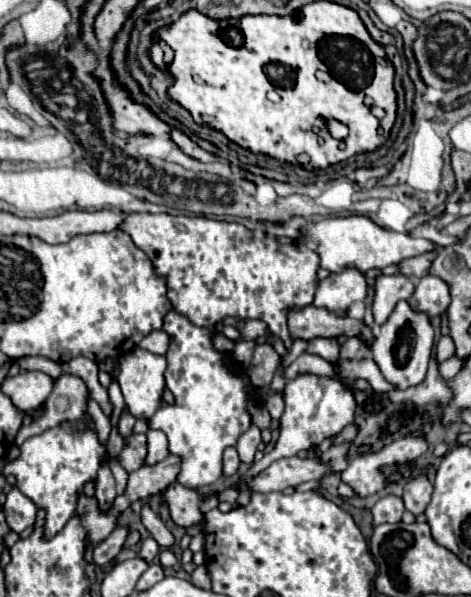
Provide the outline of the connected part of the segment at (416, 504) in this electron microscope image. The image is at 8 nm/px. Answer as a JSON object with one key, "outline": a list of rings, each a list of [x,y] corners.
{"outline":[[[425,474],[415,476],[405,484],[405,492],[403,492],[405,508],[415,516],[423,514],[427,508],[427,502],[431,502],[431,492],[433,492],[433,484],[427,480],[427,476]]]}

